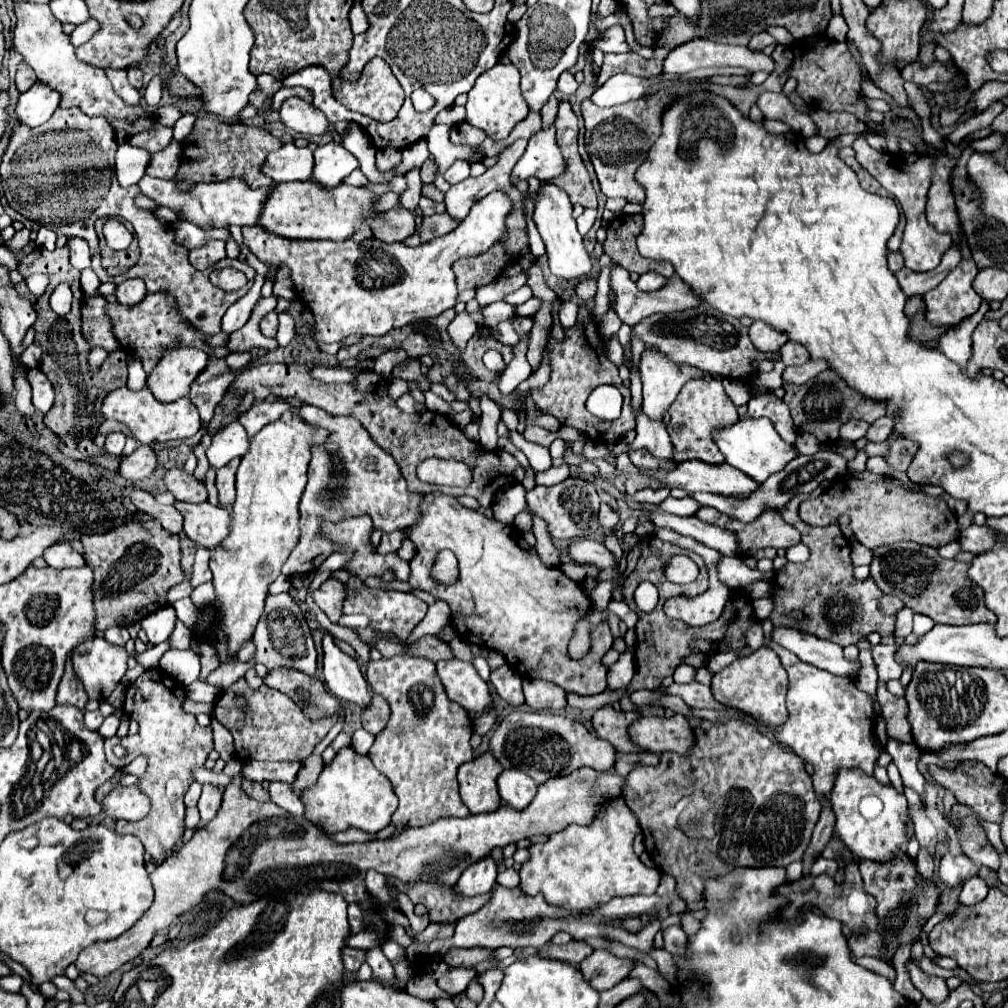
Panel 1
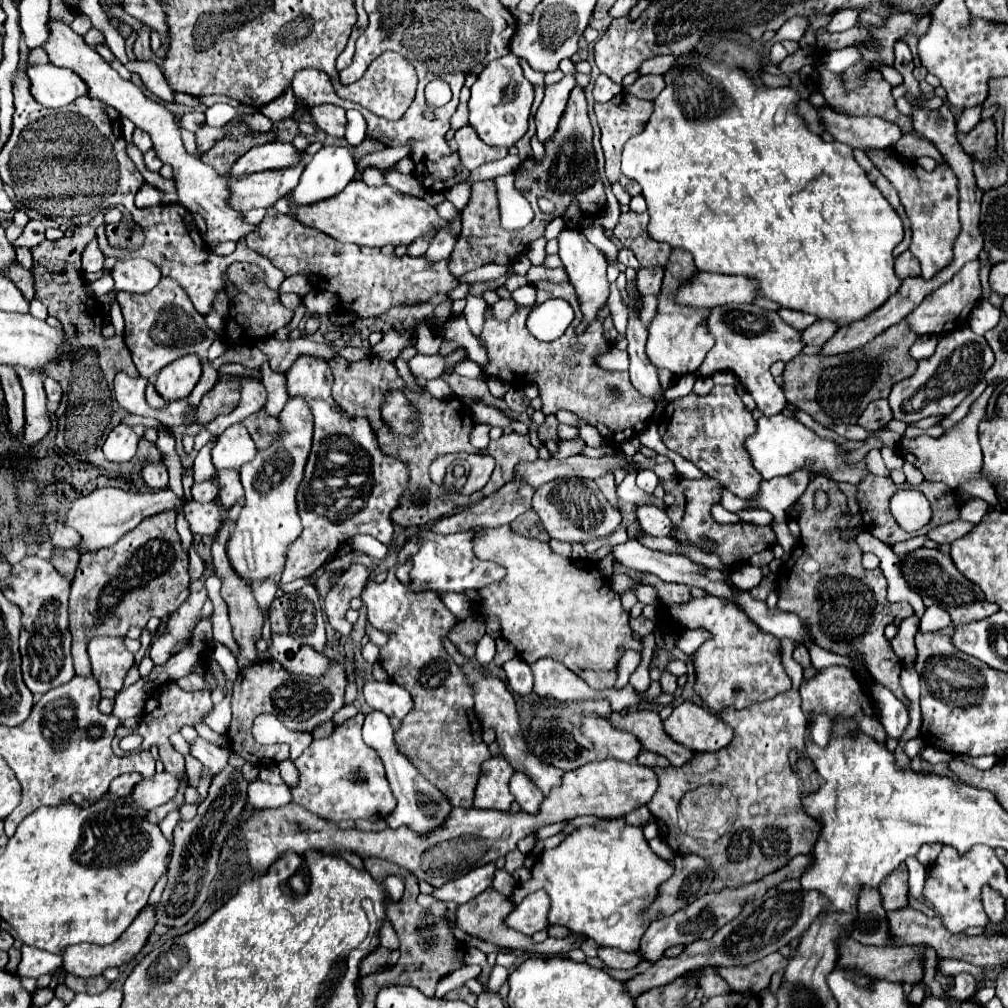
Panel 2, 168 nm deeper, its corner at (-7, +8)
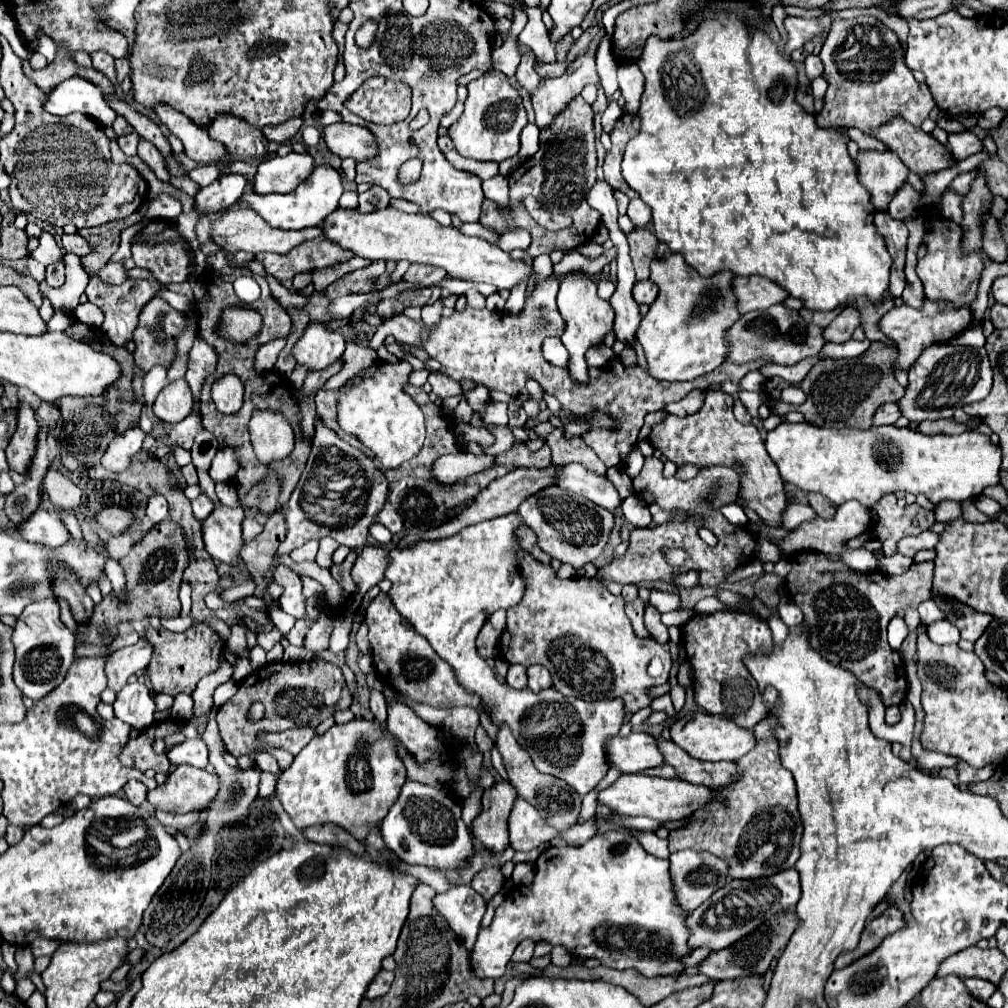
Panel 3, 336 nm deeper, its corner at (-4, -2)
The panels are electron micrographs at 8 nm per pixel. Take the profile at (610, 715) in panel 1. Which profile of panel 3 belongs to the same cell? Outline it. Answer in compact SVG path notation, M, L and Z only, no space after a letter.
M656 735L656 739L658 739L658 749L662 749L662 755L666 757L666 763L676 769L678 779L684 779L696 785L706 785L706 787L720 787L734 779L734 773L736 773L734 763L700 761L686 755L670 739L662 739L660 735Z

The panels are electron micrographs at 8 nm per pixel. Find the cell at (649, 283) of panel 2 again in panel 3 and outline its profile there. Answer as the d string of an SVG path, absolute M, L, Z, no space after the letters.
M638 281L634 285L634 299L638 303L646 303L646 305L652 305L656 295L658 295L658 287L652 283L652 281Z

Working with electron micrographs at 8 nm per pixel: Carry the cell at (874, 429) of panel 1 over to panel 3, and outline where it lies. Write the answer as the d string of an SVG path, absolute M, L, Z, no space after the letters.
M946 343L930 345L928 349L922 351L922 355L910 367L910 381L908 381L902 401L898 401L898 407L902 409L902 417L906 417L912 423L922 423L926 419L936 421L936 419L952 417L954 411L966 403L982 401L984 397L988 397L990 389L992 389L992 367L990 367L988 353L984 347L974 349L974 347L962 347L962 345L950 345L950 343L948 345Z

